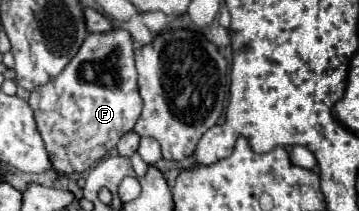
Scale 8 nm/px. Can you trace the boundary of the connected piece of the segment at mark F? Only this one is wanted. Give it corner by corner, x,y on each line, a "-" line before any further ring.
111,29
105,33
89,33
81,49
77,51
77,55
71,59
71,63
53,81
31,91
29,105
35,113
37,129
45,141
53,169
61,175
83,173
91,169
97,161
101,161
115,149
117,141
127,131
133,129
143,109
143,101
137,89
137,71
135,71
135,61
133,61
131,35
123,29

